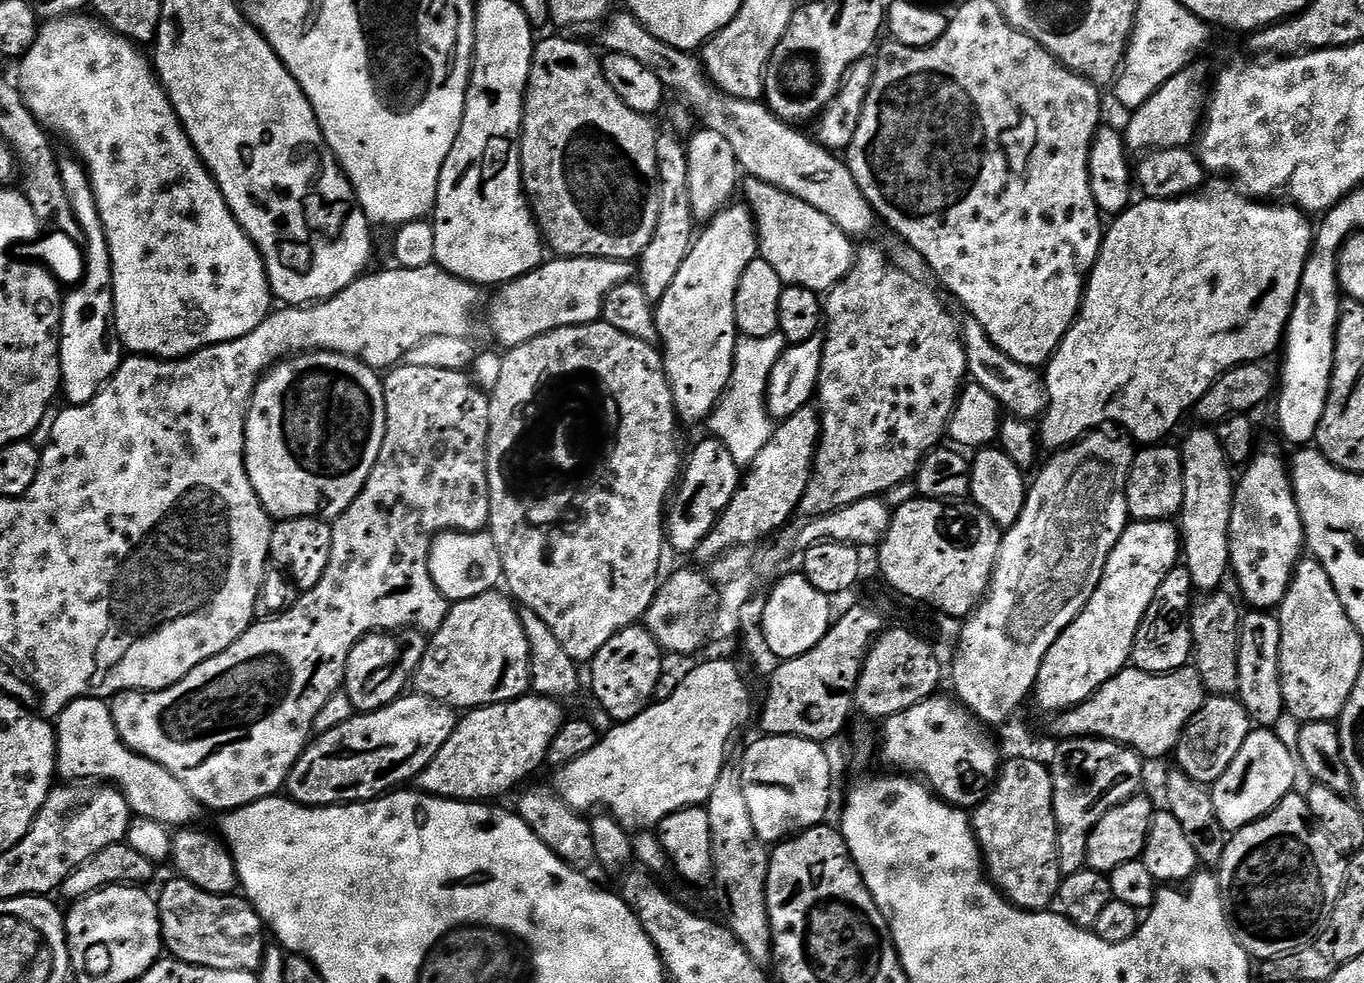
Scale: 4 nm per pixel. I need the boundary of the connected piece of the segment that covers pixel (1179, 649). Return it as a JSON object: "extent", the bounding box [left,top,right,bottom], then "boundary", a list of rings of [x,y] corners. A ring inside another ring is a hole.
{"extent":[1131,566,1194,674],"boundary":[[[1177,566],[1166,574],[1162,586],[1154,594],[1154,602],[1150,602],[1150,610],[1142,618],[1138,626],[1136,644],[1132,648],[1131,663],[1138,670],[1162,674],[1176,672],[1185,667],[1192,659],[1192,628],[1188,618],[1194,603],[1194,589],[1190,570]]]}

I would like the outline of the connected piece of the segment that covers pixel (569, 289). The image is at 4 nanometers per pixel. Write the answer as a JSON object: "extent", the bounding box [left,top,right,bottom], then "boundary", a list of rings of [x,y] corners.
{"extent":[492,256,634,350],"boundary":[[[569,256],[567,258],[548,258],[528,275],[503,285],[492,300],[492,336],[507,350],[530,338],[538,338],[550,330],[569,328],[575,324],[594,324],[604,315],[604,303],[614,290],[614,286],[629,283],[633,279],[634,268],[627,260],[607,260],[589,256]]]}

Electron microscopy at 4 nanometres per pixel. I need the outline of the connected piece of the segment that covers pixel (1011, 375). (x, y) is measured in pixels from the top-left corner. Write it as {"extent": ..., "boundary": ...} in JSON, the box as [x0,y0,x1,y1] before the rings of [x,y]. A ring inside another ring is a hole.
{"extent":[962,318,1048,421],"boundary":[[[968,318],[965,321],[962,324],[962,339],[966,350],[968,376],[978,386],[986,386],[986,390],[994,394],[994,398],[1005,413],[1030,421],[1043,417],[1045,410],[1048,409],[1045,377],[1037,369],[1022,366],[1006,354],[1002,354],[1002,350],[998,350],[998,346],[990,342],[986,330],[982,330],[977,320]]]}

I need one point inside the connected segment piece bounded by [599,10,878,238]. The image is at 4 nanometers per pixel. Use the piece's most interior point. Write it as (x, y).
(771, 150)

